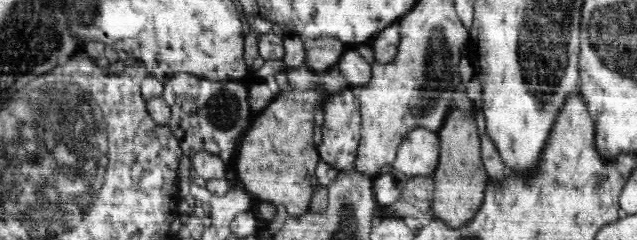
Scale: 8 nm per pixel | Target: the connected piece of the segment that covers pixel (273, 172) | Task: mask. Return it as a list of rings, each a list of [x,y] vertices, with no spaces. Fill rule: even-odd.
[[[289,88],[279,94],[275,102],[268,103],[269,110],[259,118],[257,128],[249,128],[239,142],[237,172],[248,196],[267,201],[274,206],[283,204],[286,216],[299,218],[310,211],[313,196],[311,176],[314,175],[320,156],[313,142],[313,110],[323,102],[315,90]]]

